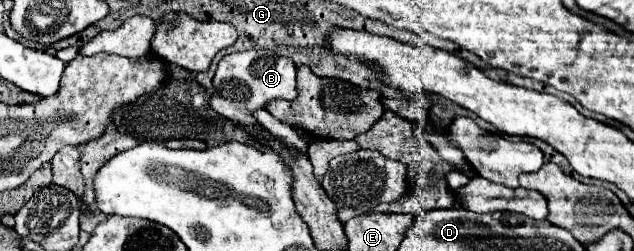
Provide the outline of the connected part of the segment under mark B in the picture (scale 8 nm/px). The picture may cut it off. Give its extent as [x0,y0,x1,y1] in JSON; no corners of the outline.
[211,49,297,127]

